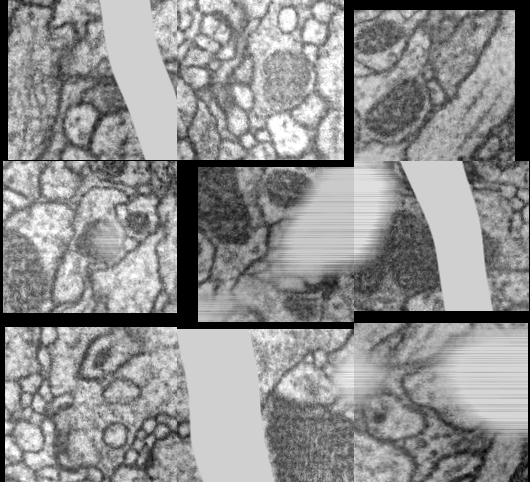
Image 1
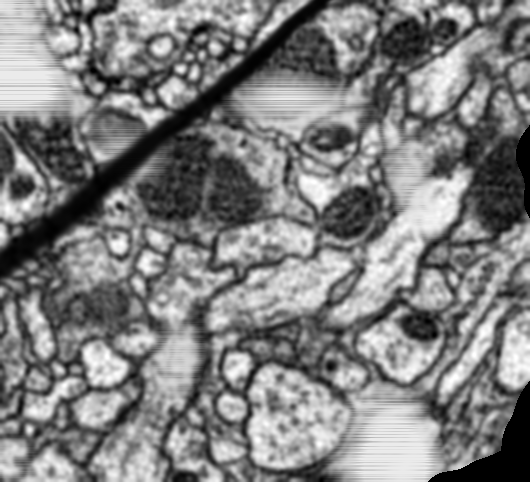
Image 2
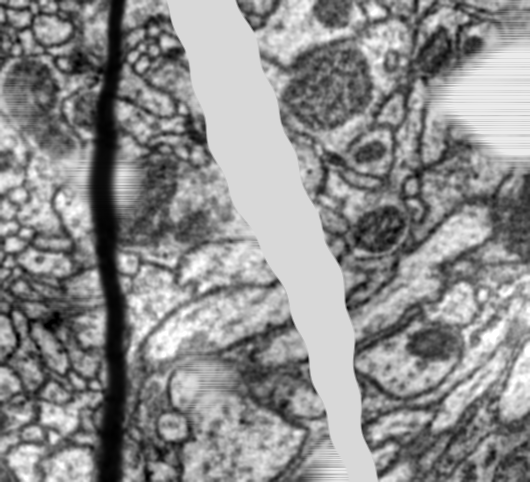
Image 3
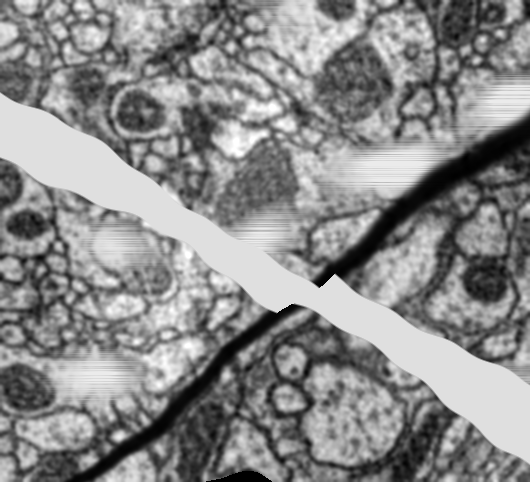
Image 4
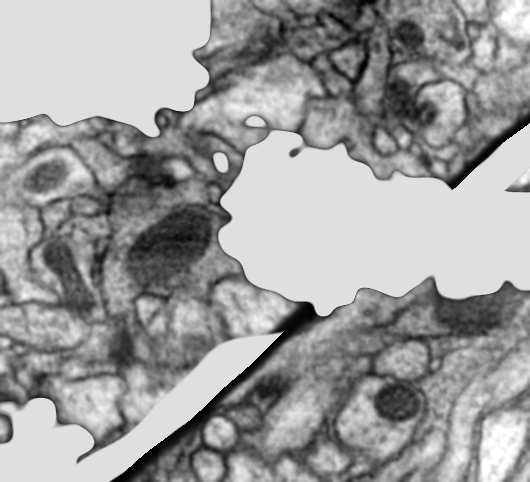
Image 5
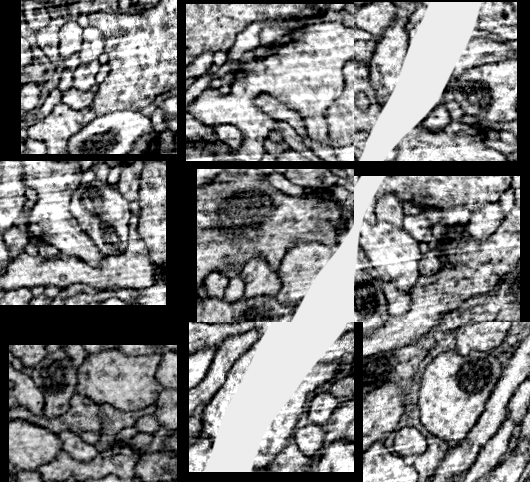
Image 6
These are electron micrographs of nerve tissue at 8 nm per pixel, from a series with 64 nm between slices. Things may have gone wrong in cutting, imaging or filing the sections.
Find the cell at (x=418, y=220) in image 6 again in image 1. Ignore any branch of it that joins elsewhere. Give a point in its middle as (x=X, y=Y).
(x=381, y=43)

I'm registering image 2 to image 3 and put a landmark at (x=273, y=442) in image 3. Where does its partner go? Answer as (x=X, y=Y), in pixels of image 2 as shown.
(x=326, y=418)

